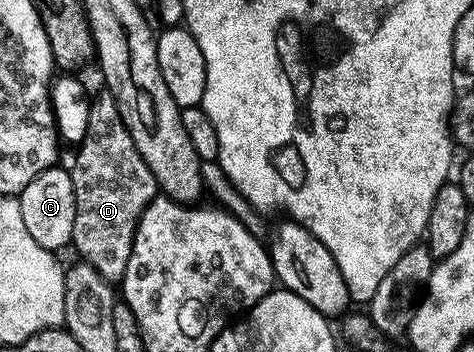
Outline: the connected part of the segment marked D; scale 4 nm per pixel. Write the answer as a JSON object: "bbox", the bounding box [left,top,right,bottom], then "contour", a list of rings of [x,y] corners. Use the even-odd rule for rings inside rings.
{"bbox":[71,93,159,281],"contour":[[[104,93],[89,105],[89,129],[79,144],[81,152],[71,166],[73,176],[73,192],[75,193],[75,225],[73,226],[72,246],[82,260],[90,263],[106,281],[120,281],[125,277],[127,261],[133,252],[133,238],[137,232],[137,221],[142,213],[149,208],[149,202],[156,199],[159,188],[147,161],[139,157],[139,149],[131,141],[131,133],[121,124],[116,98]]]}

